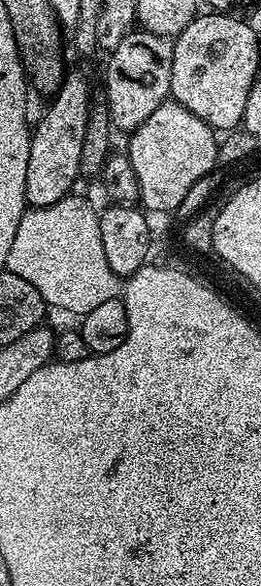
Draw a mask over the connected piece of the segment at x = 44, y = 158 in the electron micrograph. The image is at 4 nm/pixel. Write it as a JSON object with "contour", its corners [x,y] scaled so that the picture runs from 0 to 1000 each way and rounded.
{"contour":[[[264,119],[241,147],[195,164],[184,191],[142,210],[134,205],[119,218],[115,276],[100,280],[100,346],[111,355],[188,353],[257,340],[287,321],[276,317],[291,305],[310,304],[314,234],[337,196],[352,191],[356,167],[360,157],[333,131],[307,121]]]}

